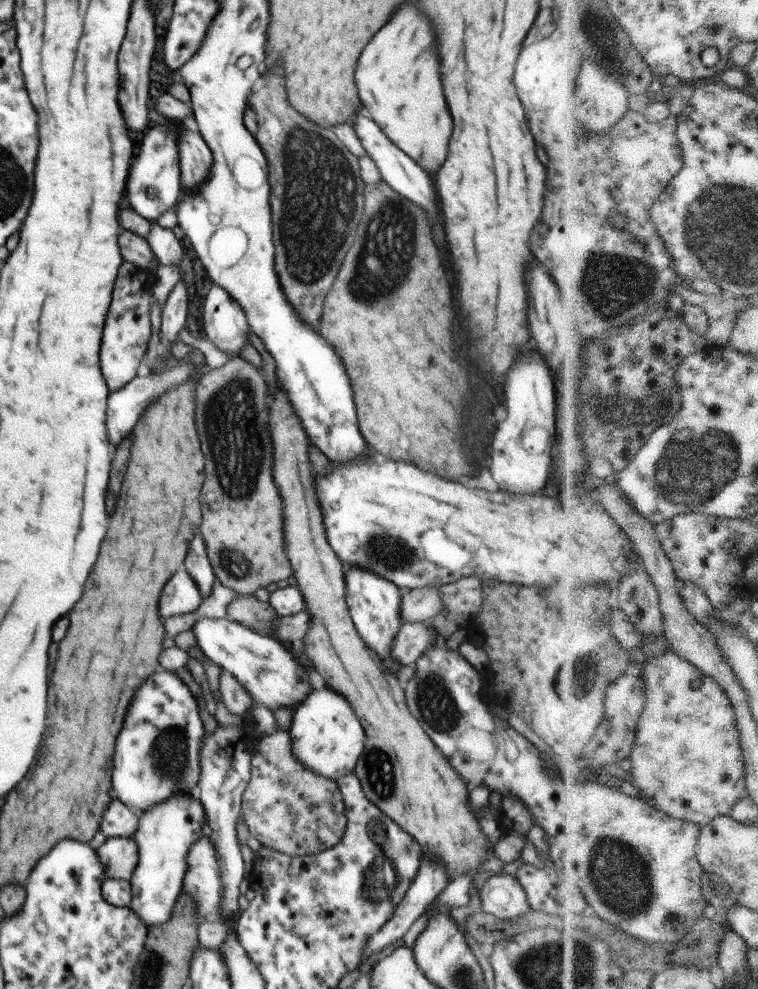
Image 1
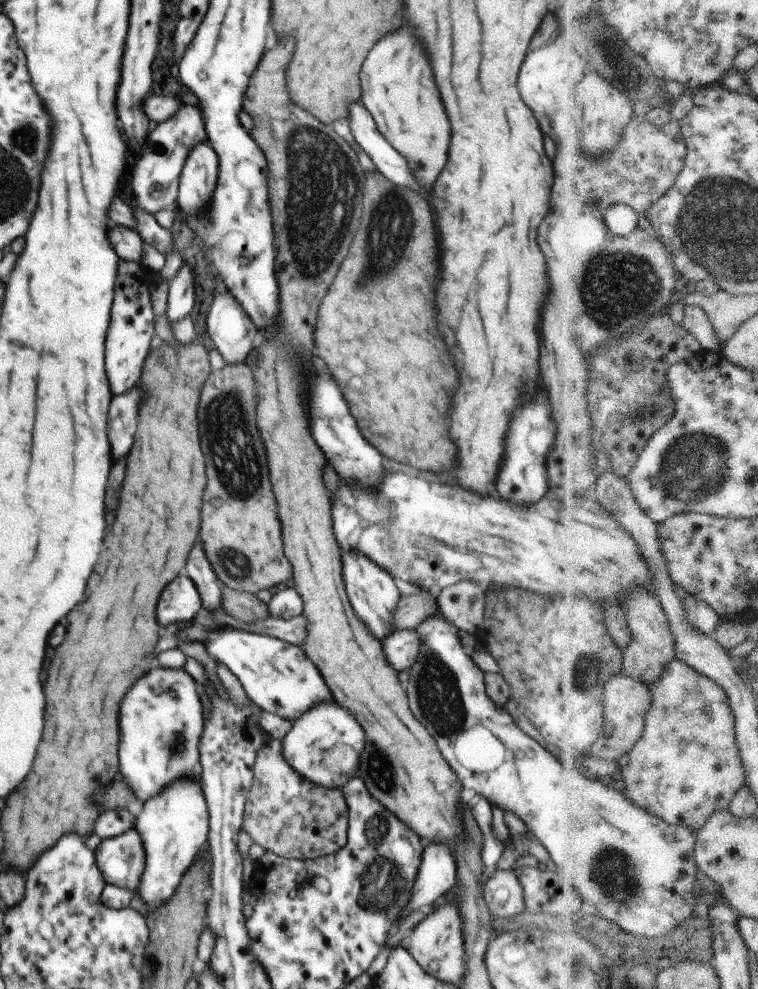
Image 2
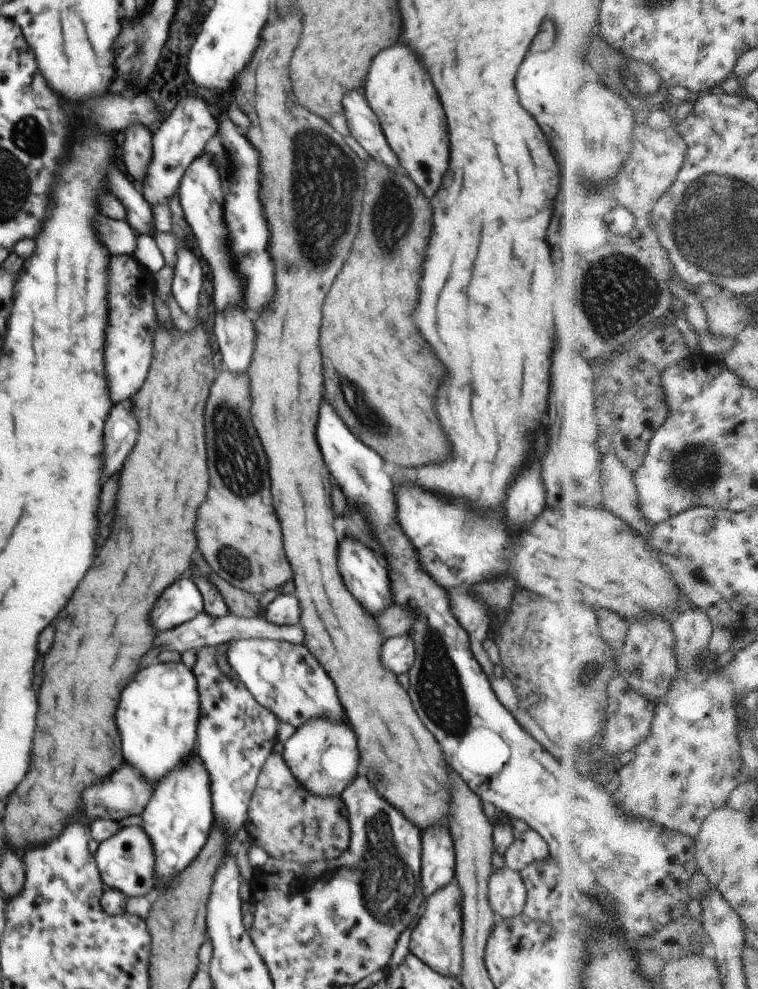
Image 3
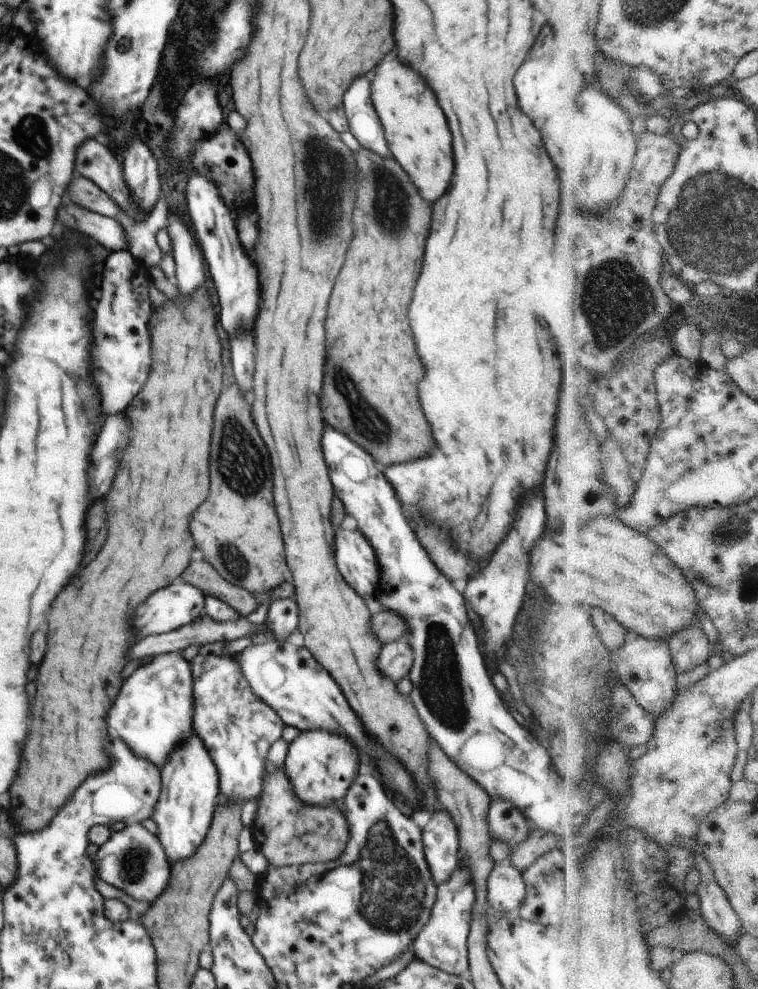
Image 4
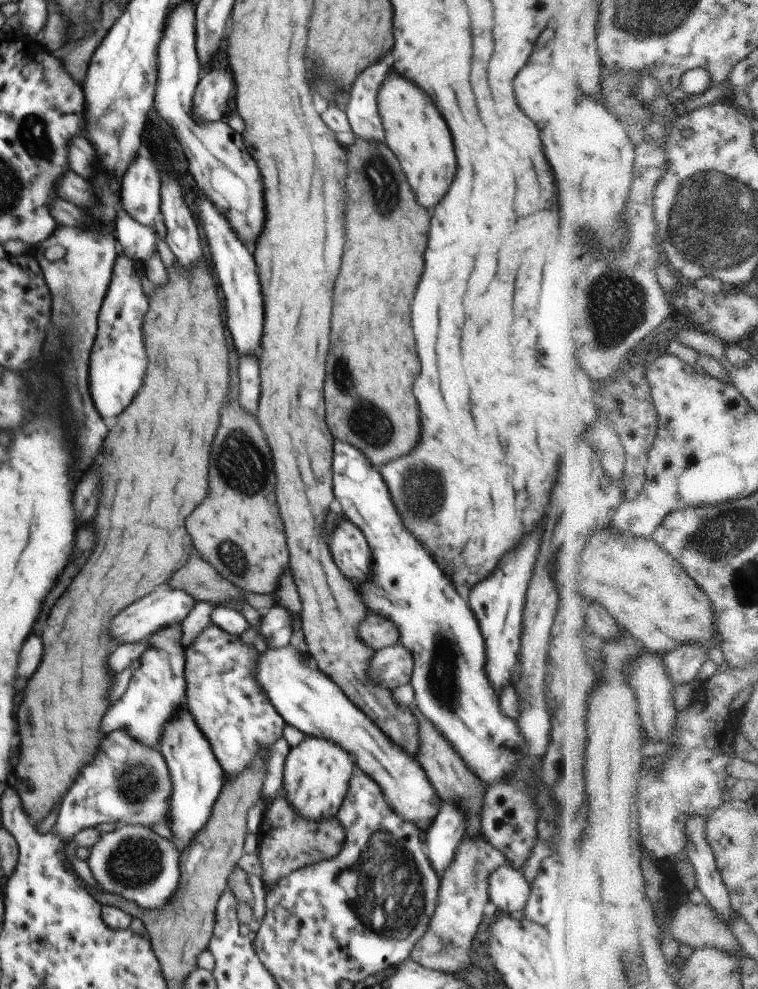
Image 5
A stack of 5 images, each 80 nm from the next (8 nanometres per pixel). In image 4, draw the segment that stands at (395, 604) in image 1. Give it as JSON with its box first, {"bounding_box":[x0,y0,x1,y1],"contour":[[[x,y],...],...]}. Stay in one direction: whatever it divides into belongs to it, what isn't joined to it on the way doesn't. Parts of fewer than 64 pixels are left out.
{"bounding_box":[334,528,379,599],"contour":[[[358,528],[336,533],[334,558],[344,580],[362,598],[377,599],[379,564],[372,545]]]}

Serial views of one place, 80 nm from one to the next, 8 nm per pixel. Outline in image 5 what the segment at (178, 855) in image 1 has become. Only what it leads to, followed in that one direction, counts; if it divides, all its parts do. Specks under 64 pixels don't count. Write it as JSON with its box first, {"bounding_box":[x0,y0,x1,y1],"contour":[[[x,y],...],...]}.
{"bounding_box":[159,706,224,850],"contour":[[[187,706],[177,712],[177,715],[165,724],[159,751],[166,759],[171,785],[173,786],[170,798],[169,828],[174,834],[174,844],[177,849],[183,850],[189,845],[194,836],[206,824],[212,812],[212,806],[224,786],[224,772],[212,754],[212,748],[204,733],[194,724],[191,712]]]}

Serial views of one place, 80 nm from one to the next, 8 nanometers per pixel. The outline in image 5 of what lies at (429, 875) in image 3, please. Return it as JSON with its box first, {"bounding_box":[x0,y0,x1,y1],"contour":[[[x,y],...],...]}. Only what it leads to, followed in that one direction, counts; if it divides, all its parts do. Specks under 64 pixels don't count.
{"bounding_box":[426,802,466,872],"contour":[[[444,802],[434,824],[428,828],[426,834],[428,858],[438,872],[445,871],[450,866],[464,832],[466,832],[466,810],[460,808],[458,804]]]}

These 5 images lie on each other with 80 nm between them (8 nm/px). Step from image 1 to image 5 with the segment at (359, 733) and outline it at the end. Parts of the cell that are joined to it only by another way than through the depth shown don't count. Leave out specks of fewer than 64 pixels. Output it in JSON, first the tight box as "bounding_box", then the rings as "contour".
{"bounding_box":[283,738,352,821],"contour":[[[308,738],[300,746],[291,748],[283,770],[283,792],[294,812],[307,821],[334,819],[344,802],[349,780],[352,778],[352,758],[332,742]]]}

